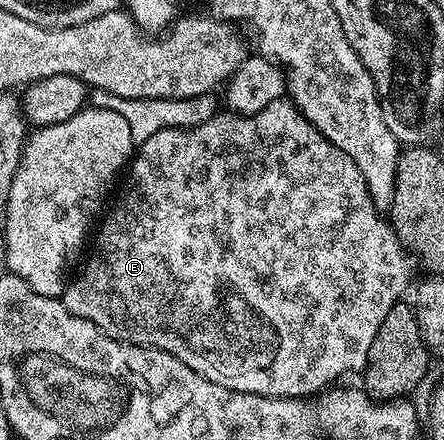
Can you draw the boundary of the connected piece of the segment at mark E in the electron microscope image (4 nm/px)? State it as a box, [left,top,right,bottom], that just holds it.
[60,97,415,399]

